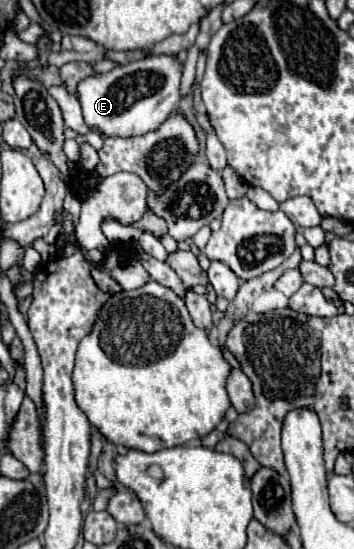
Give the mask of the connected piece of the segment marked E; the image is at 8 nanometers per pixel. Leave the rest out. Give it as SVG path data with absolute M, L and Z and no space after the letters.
M170 55L160 57L146 57L140 61L132 61L128 65L114 67L108 73L96 73L78 83L78 101L82 105L82 117L88 129L96 129L104 137L138 137L144 135L144 131L156 131L176 109L180 101L180 77L182 67L180 63Z

